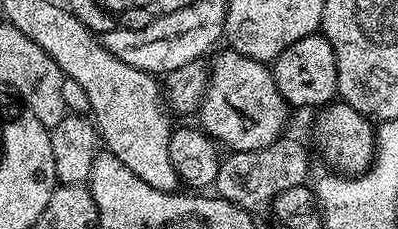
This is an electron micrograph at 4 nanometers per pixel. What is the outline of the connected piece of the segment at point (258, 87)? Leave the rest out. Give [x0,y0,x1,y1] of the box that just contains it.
[199,48,291,152]

